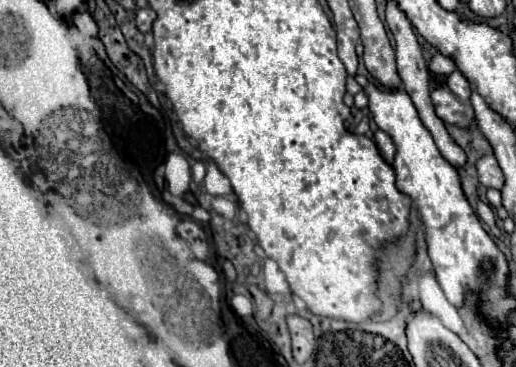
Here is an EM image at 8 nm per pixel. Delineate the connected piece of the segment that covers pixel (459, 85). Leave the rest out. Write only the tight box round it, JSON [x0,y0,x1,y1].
[447,70,471,102]

